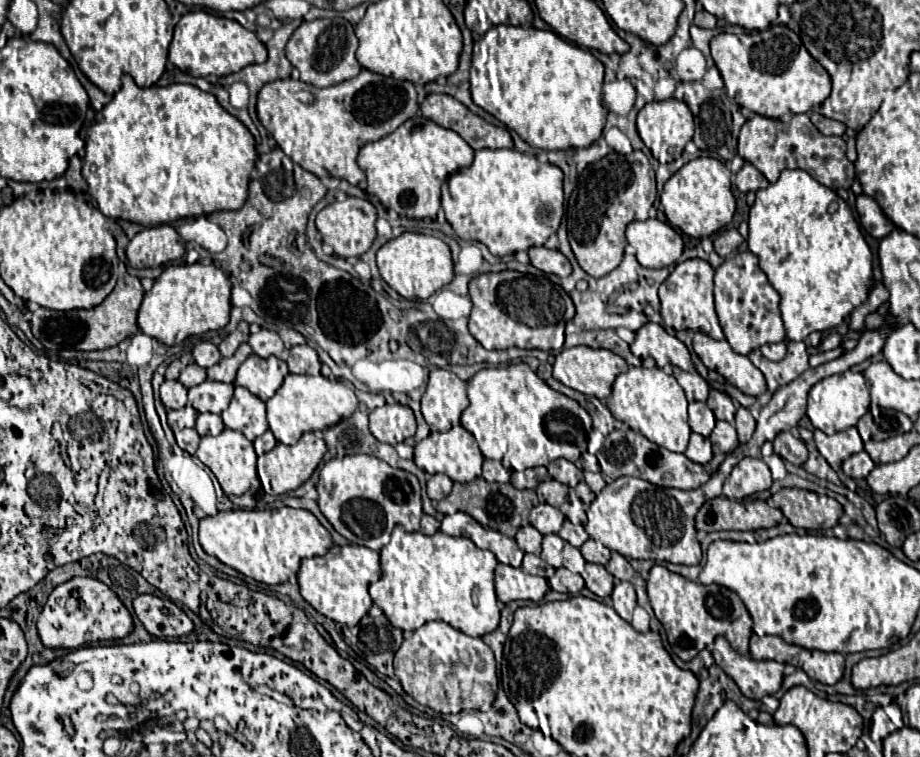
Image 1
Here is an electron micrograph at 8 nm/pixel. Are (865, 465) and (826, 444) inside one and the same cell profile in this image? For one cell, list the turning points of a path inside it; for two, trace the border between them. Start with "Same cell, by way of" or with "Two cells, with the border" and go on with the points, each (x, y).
Two cells, with the border (840, 469), (845, 460), (850, 458), (852, 455), (855, 455), (856, 453), (859, 453), (860, 451), (864, 450)

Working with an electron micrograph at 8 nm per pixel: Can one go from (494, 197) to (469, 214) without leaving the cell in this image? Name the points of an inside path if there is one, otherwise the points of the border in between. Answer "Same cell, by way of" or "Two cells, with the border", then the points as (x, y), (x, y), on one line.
Same cell, by way of (483, 207)

